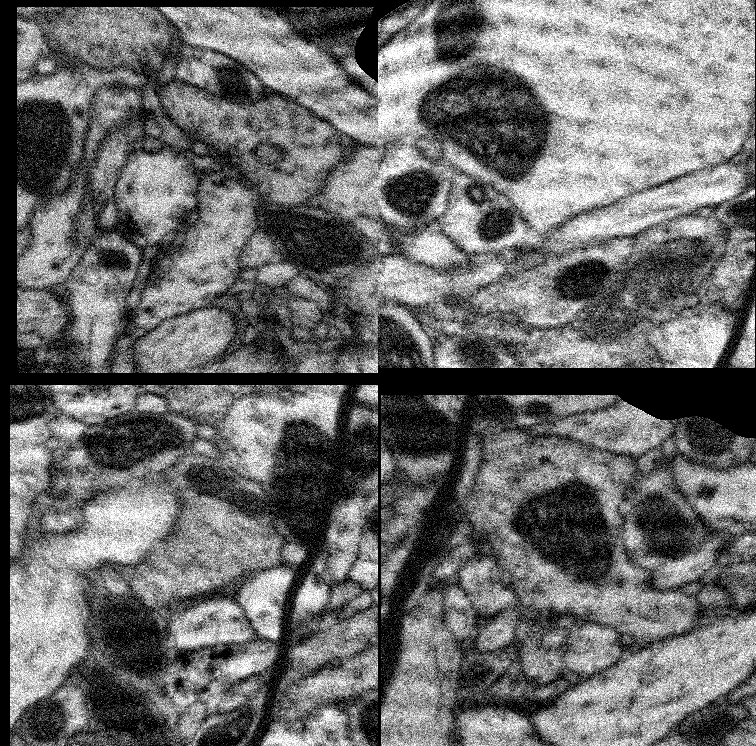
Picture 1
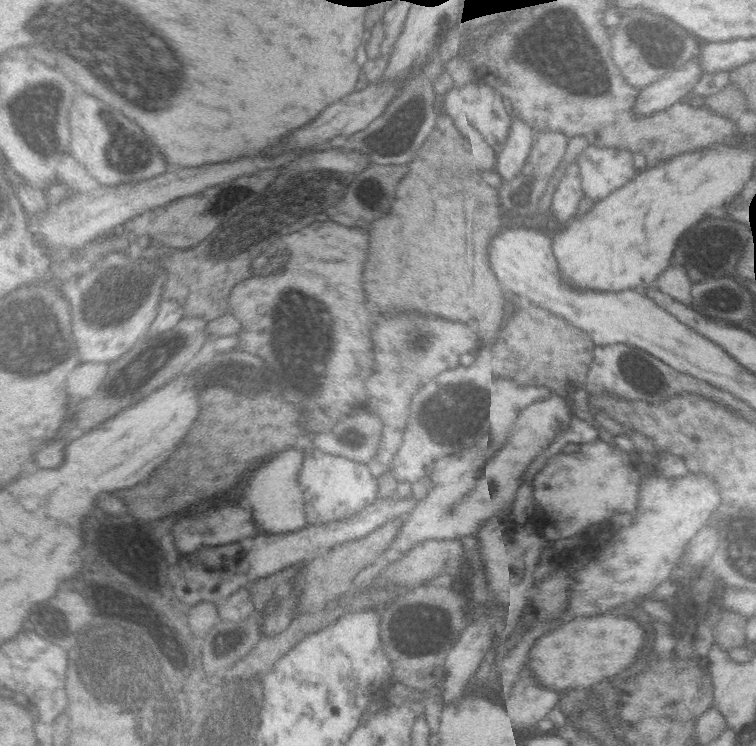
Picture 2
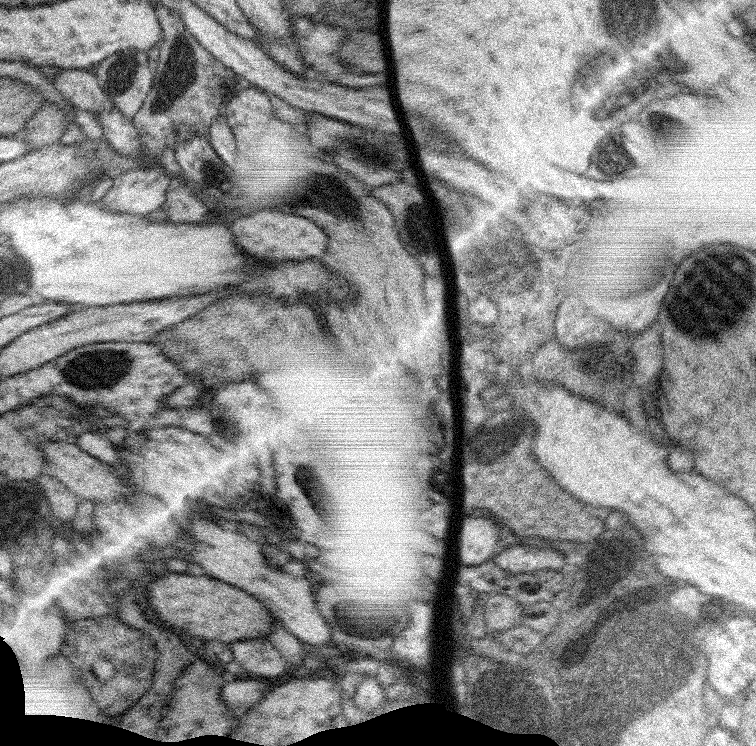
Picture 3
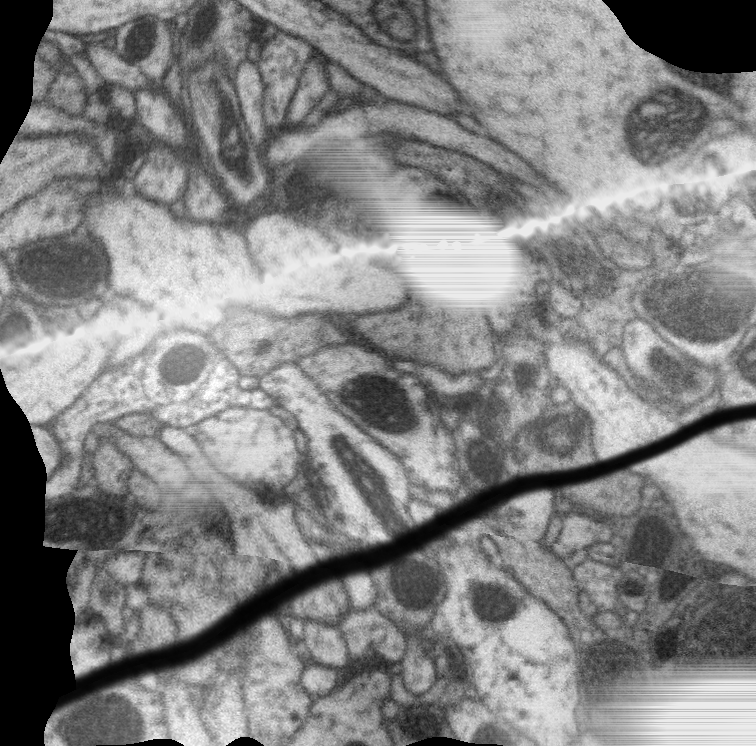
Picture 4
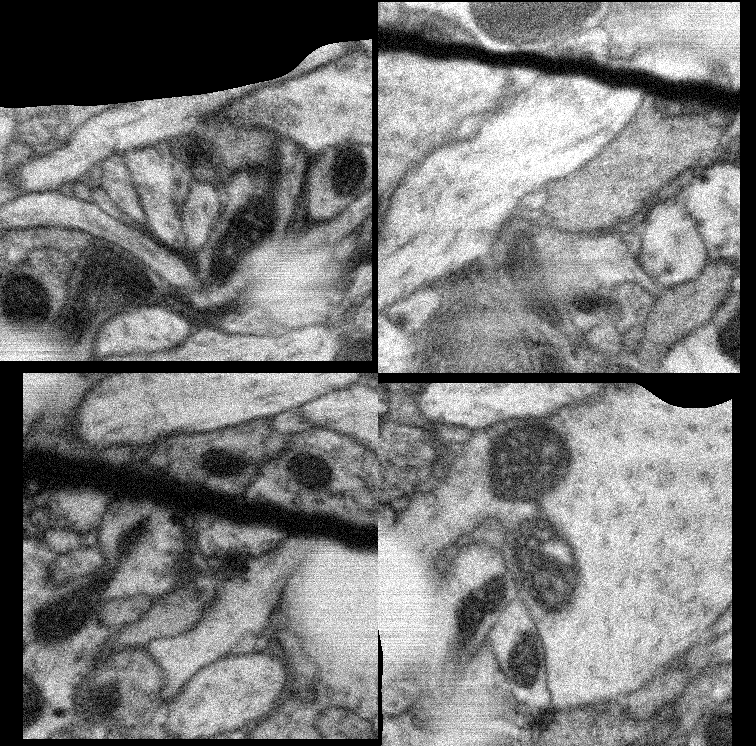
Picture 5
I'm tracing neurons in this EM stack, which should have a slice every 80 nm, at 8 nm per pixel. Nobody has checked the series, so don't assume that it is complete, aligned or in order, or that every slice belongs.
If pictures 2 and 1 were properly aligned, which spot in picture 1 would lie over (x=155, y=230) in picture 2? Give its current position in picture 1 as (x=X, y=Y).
(x=514, y=303)

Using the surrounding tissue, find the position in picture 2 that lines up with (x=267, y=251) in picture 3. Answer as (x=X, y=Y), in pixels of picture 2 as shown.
(x=528, y=270)

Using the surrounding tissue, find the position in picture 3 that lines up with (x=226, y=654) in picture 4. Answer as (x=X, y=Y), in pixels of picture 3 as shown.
(x=141, y=682)

